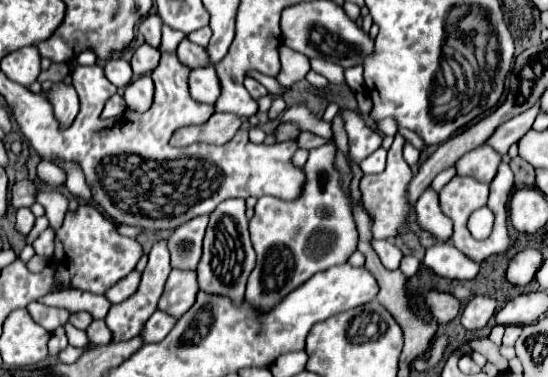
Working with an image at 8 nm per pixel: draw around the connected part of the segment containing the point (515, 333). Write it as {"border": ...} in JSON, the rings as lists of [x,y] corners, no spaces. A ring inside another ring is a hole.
{"border":[[[519,325],[507,326],[502,338],[503,345],[507,345],[507,347],[515,345],[515,341],[517,341],[517,337],[520,336],[521,332],[522,332],[522,326]]]}

